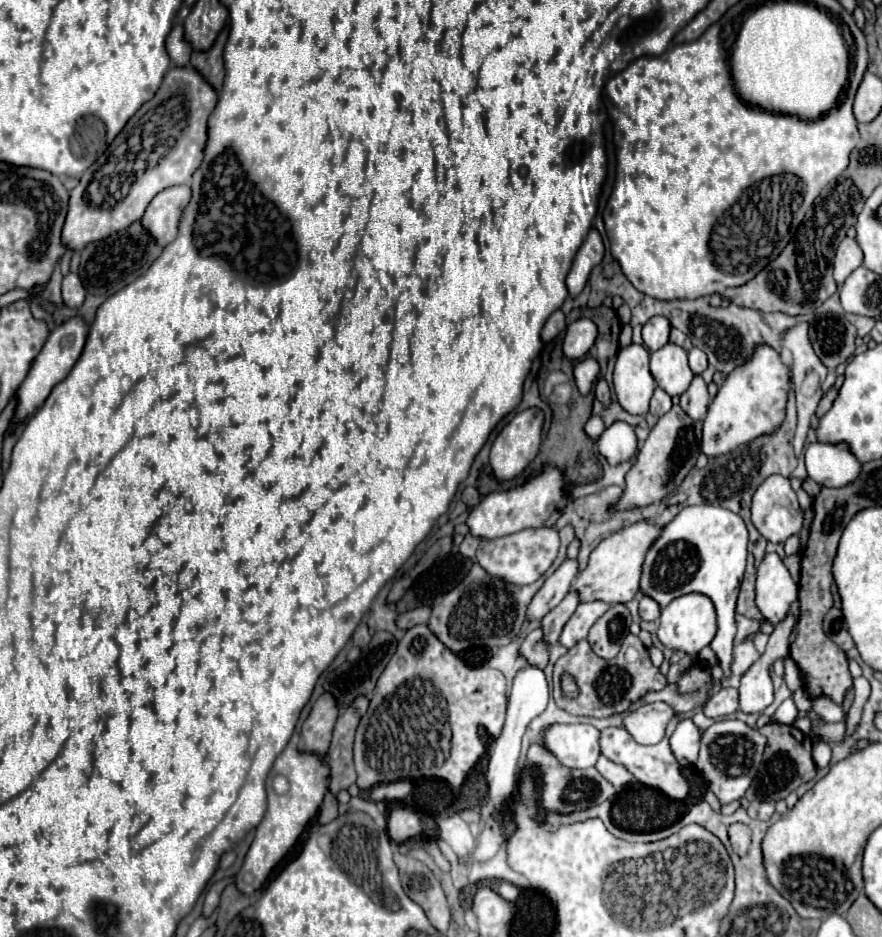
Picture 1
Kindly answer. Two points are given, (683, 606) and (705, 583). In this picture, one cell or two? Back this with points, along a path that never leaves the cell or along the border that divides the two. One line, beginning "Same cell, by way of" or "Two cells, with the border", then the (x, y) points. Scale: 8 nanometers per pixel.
Two cells, with the border (661, 608), (667, 607), (674, 599), (688, 593), (702, 593), (702, 595), (709, 597), (717, 613), (717, 633), (710, 646)

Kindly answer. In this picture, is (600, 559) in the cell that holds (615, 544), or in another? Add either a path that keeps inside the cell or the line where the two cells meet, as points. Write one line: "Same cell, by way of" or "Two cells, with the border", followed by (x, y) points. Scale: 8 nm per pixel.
Same cell, by way of (607, 552)

